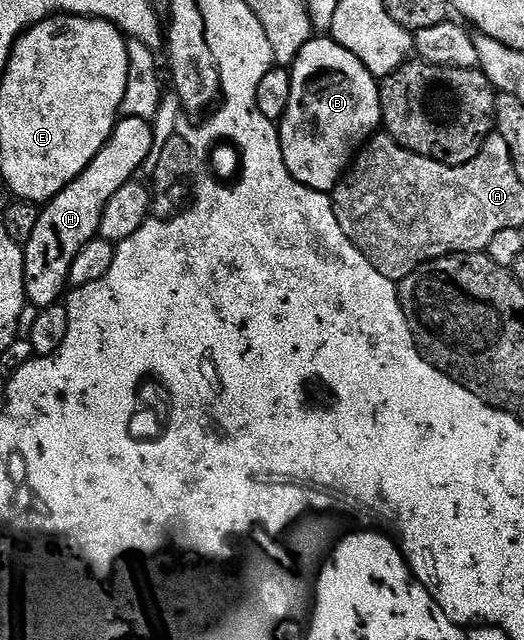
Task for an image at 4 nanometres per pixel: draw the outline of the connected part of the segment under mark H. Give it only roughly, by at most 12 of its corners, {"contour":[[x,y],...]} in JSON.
{"contour":[[122,117],[107,144],[44,203],[25,252],[34,307],[66,293],[103,210],[134,181],[153,123]]}

